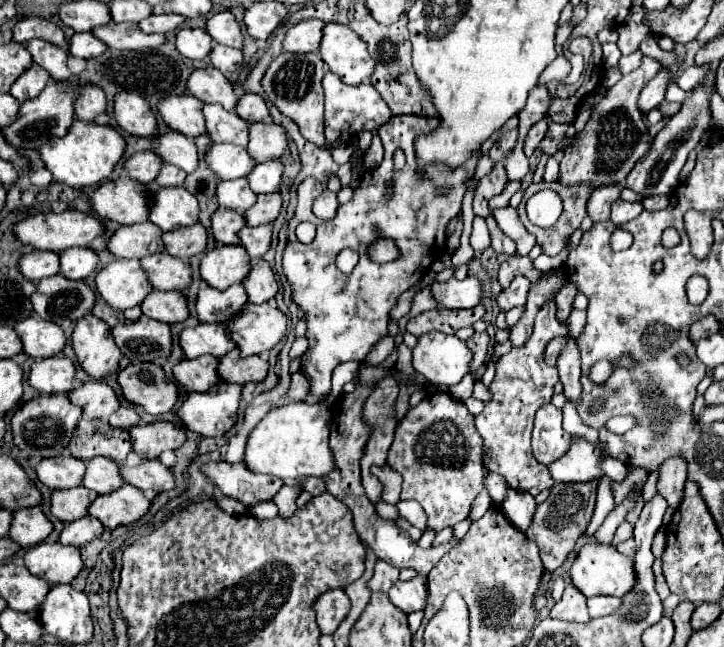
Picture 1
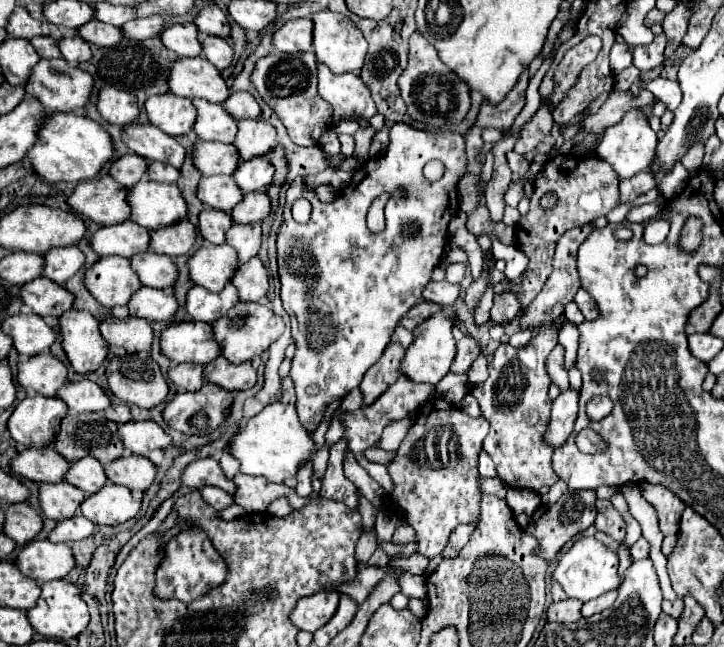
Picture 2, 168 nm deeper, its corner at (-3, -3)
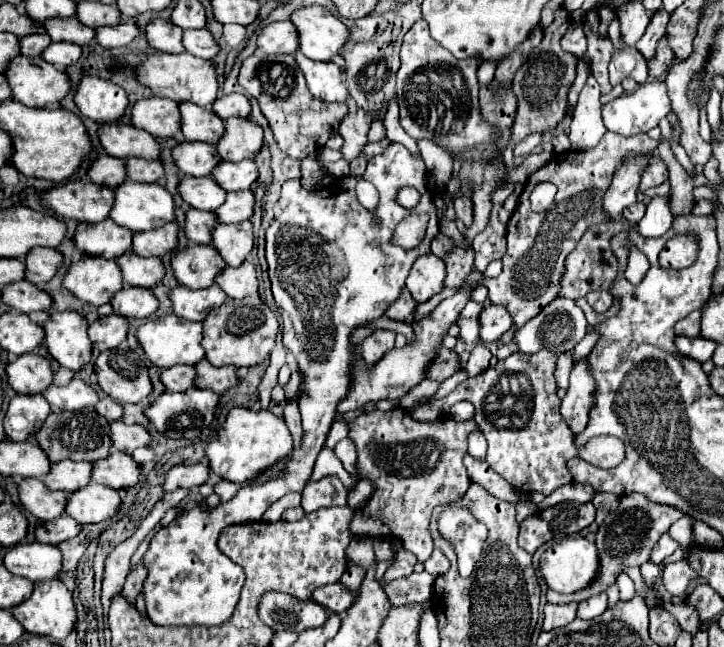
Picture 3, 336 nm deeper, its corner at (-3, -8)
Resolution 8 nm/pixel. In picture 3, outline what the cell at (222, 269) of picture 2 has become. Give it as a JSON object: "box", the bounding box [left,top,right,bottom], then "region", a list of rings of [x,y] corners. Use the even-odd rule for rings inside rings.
{"box":[172,244,226,288],"region":[[[194,244],[180,250],[172,258],[172,270],[180,284],[188,288],[210,288],[216,276],[226,268],[220,252],[214,246]]]}

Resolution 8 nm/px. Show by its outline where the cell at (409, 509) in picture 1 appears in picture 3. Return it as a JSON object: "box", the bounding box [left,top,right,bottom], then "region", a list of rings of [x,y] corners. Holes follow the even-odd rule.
{"box":[326,420,350,448],"region":[[[336,420],[336,422],[332,424],[332,428],[330,428],[328,438],[326,438],[326,446],[328,446],[328,448],[334,448],[336,442],[340,442],[342,438],[348,438],[348,432],[350,432],[348,420]]]}

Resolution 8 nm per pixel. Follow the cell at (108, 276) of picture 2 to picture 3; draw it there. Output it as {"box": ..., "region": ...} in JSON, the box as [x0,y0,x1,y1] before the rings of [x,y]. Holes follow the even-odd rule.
{"box":[64,256,124,306],"region":[[[84,256],[72,264],[64,276],[64,286],[80,300],[102,306],[124,288],[122,270],[114,260],[102,256]]]}

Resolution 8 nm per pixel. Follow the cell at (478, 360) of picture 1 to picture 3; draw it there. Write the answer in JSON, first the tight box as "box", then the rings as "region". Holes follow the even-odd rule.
{"box":[428,348,462,382],"region":[[[440,348],[438,350],[438,360],[434,360],[434,364],[430,366],[430,376],[428,378],[436,380],[436,382],[444,382],[446,378],[454,376],[460,370],[462,370],[462,366],[460,366],[460,354],[454,352],[454,350]]]}

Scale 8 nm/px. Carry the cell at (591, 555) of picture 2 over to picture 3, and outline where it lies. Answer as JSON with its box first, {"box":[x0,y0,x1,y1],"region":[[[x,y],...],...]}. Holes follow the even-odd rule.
{"box":[540,536,600,594],"region":[[[566,536],[562,538],[562,542],[554,544],[552,548],[548,548],[542,558],[540,558],[540,570],[542,576],[548,584],[548,588],[562,592],[562,594],[574,594],[580,592],[588,586],[592,586],[596,582],[596,578],[600,576],[600,554],[596,544],[588,542],[582,536]]]}

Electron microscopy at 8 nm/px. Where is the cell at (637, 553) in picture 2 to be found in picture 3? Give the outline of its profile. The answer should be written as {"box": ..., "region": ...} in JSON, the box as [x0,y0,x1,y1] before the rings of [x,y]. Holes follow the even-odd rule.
{"box":[650,534,678,564],"region":[[[664,534],[664,536],[658,540],[658,544],[654,546],[654,550],[652,550],[652,554],[650,554],[650,560],[652,560],[654,564],[662,564],[662,560],[664,560],[666,556],[670,556],[674,550],[678,550],[678,544],[676,544],[668,534]]]}

